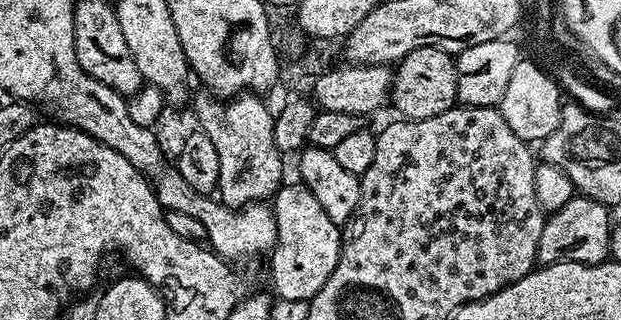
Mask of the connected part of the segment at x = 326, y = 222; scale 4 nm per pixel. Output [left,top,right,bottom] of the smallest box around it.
[270,183,342,303]

